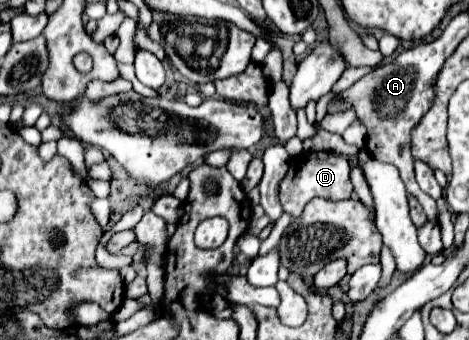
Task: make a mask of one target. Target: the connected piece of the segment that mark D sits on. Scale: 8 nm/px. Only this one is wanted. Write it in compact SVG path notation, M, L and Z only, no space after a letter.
M308 152L300 156L300 164L294 162L280 186L280 202L284 212L292 214L294 218L302 214L304 206L312 198L326 198L326 200L346 200L352 198L352 184L350 184L350 162L348 158L336 152Z

